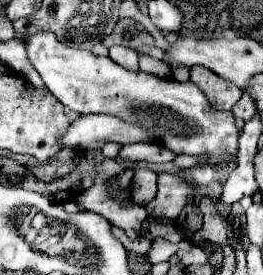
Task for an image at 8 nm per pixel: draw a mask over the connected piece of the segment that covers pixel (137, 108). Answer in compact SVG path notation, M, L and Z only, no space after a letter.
M37 32L25 38L29 64L39 72L49 92L79 114L109 114L129 124L141 124L157 136L159 144L175 154L207 156L209 164L229 162L239 144L239 126L233 112L213 108L205 94L191 82L155 78L147 72L125 70L109 58L93 56L89 50L69 48L53 32Z

